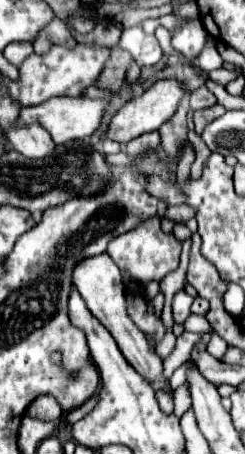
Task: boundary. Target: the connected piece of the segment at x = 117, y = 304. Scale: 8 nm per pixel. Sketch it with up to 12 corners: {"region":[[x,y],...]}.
{"region":[[108,253],[76,263],[74,285],[128,363],[164,391],[160,357],[126,311]]}

